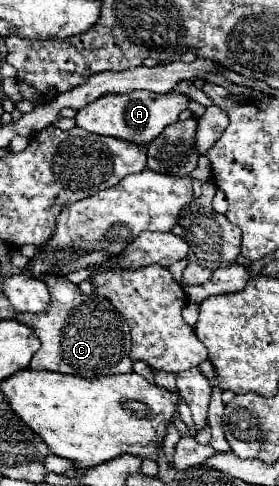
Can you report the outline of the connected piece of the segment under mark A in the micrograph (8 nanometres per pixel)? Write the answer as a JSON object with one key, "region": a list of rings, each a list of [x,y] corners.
{"region":[[[131,91],[125,95],[103,95],[97,101],[85,105],[83,109],[77,111],[75,123],[81,129],[87,129],[89,133],[99,133],[99,135],[109,135],[117,137],[129,143],[137,145],[149,145],[161,131],[179,121],[179,113],[187,109],[189,97],[181,93],[167,93],[167,95],[151,95],[149,91]]]}

